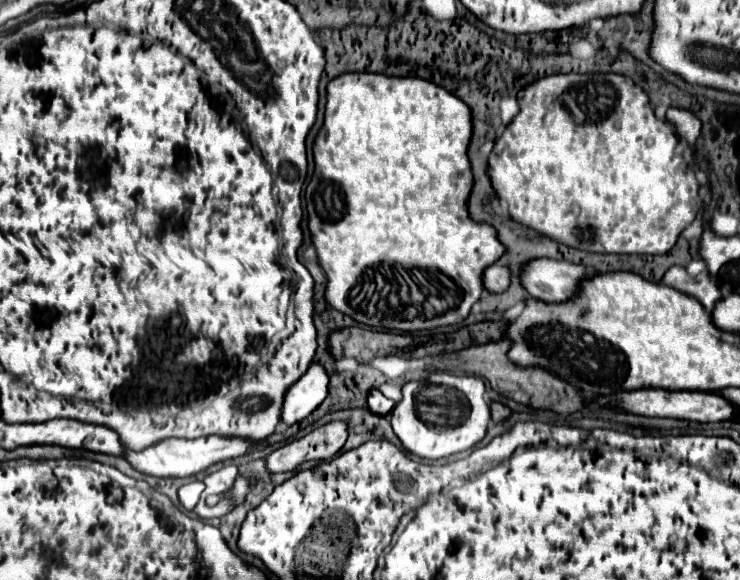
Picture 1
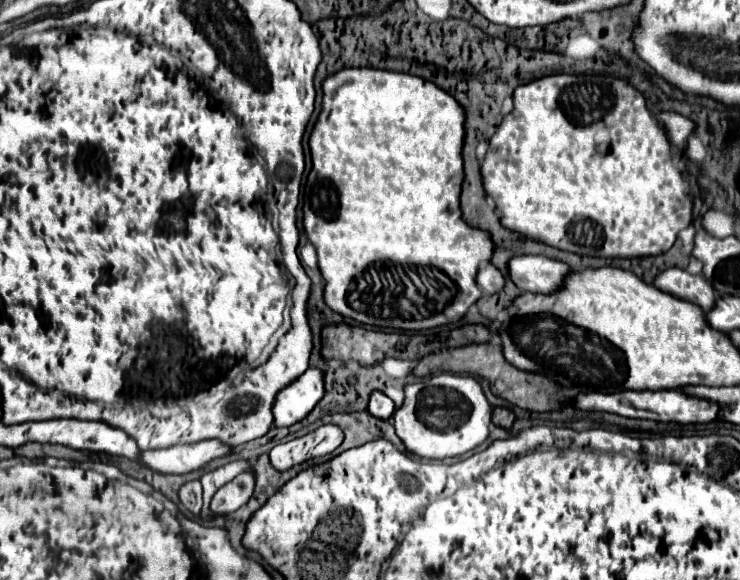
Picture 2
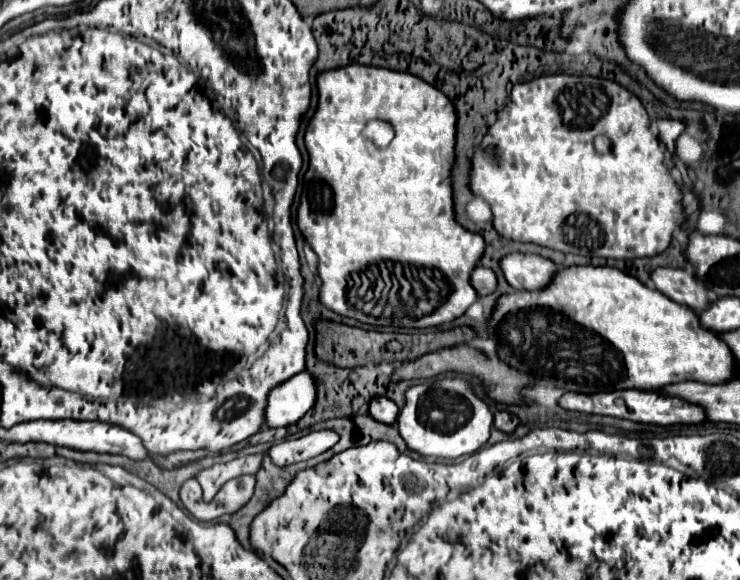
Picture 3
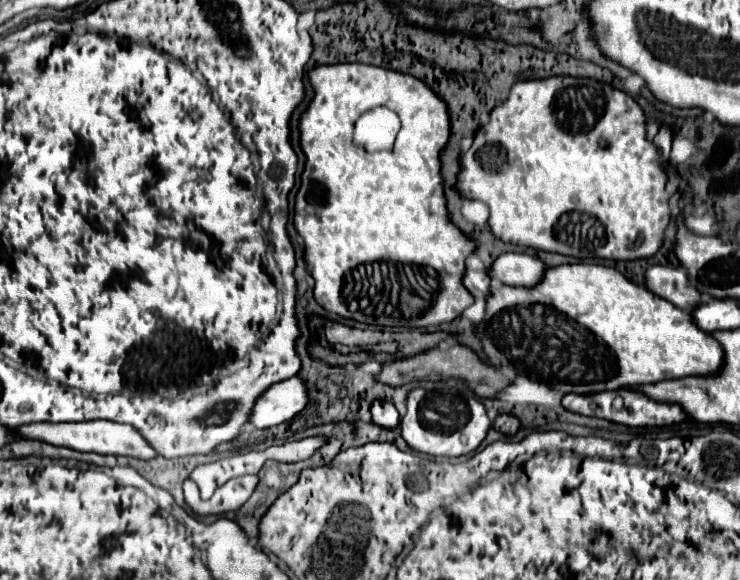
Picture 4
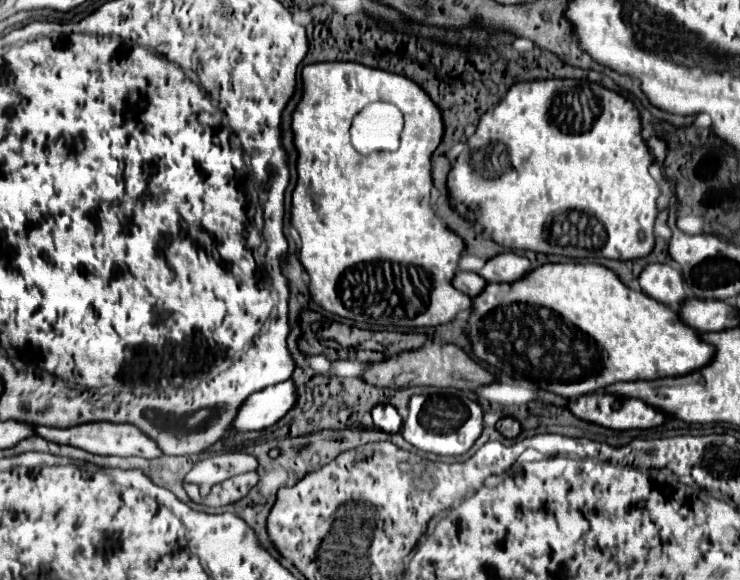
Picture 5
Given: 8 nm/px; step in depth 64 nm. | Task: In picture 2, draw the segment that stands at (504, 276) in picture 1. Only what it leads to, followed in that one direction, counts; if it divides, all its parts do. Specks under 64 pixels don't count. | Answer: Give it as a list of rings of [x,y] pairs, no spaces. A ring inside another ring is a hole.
[[[484,264],[480,270],[478,270],[478,286],[482,290],[486,290],[488,294],[496,294],[504,288],[504,276],[500,274],[500,270],[492,264]]]

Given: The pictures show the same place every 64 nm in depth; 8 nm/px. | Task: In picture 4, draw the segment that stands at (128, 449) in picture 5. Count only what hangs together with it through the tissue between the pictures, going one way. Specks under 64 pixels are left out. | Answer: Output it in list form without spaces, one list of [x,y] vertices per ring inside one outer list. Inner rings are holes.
[[[90,420],[90,422],[34,422],[24,424],[12,430],[18,438],[28,440],[44,440],[48,444],[80,450],[80,452],[96,452],[96,454],[114,454],[114,456],[132,456],[140,460],[150,460],[156,456],[152,448],[148,448],[148,442],[128,424],[108,422],[108,420]]]

